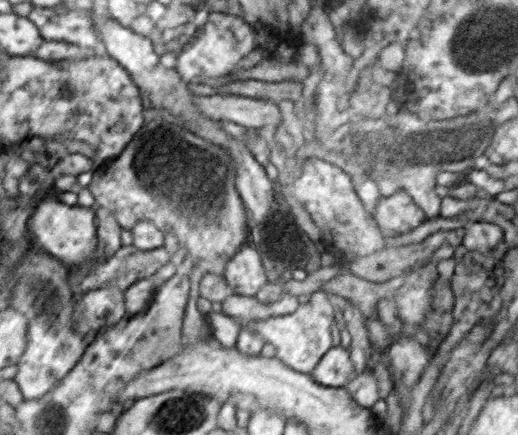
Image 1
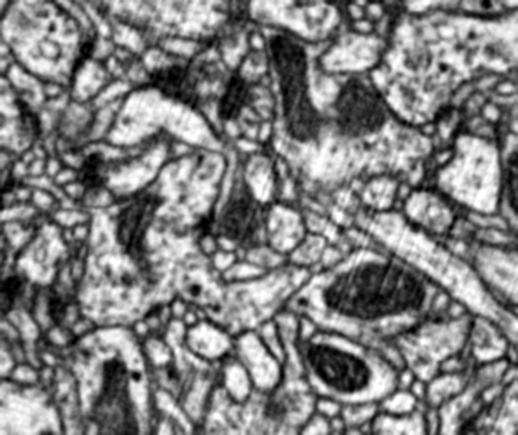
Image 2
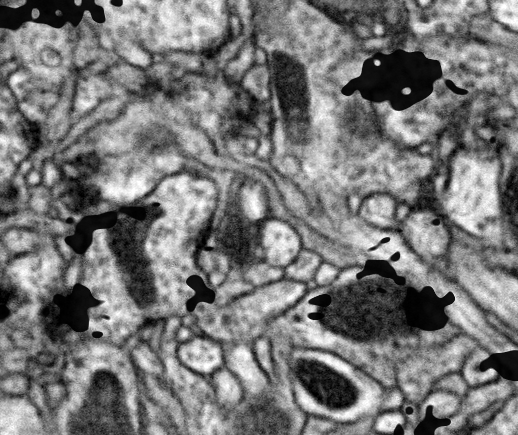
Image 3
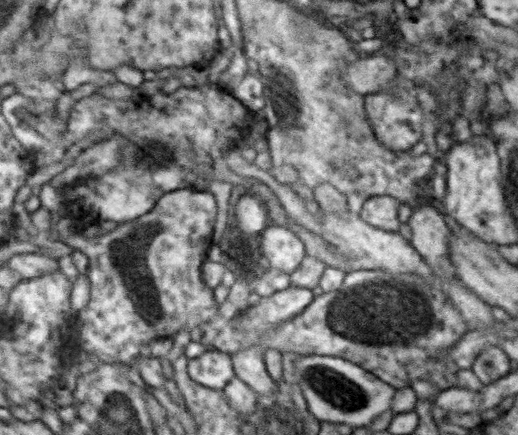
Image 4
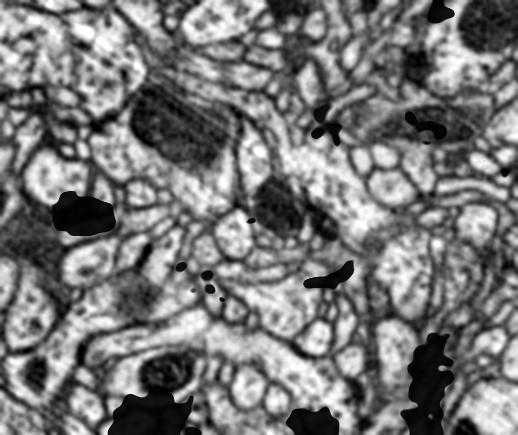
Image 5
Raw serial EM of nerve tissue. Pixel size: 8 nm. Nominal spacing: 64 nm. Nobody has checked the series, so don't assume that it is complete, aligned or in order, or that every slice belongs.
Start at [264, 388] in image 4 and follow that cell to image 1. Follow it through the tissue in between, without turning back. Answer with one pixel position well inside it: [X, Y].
[265, 430]

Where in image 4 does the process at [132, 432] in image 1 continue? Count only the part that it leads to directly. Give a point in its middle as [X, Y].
[336, 390]

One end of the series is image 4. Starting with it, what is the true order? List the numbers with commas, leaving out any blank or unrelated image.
4, 3, 2, 5, 1

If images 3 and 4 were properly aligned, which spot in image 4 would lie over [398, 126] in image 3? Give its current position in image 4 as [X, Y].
[393, 128]

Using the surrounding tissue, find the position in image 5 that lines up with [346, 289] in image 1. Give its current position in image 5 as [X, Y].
[336, 260]

